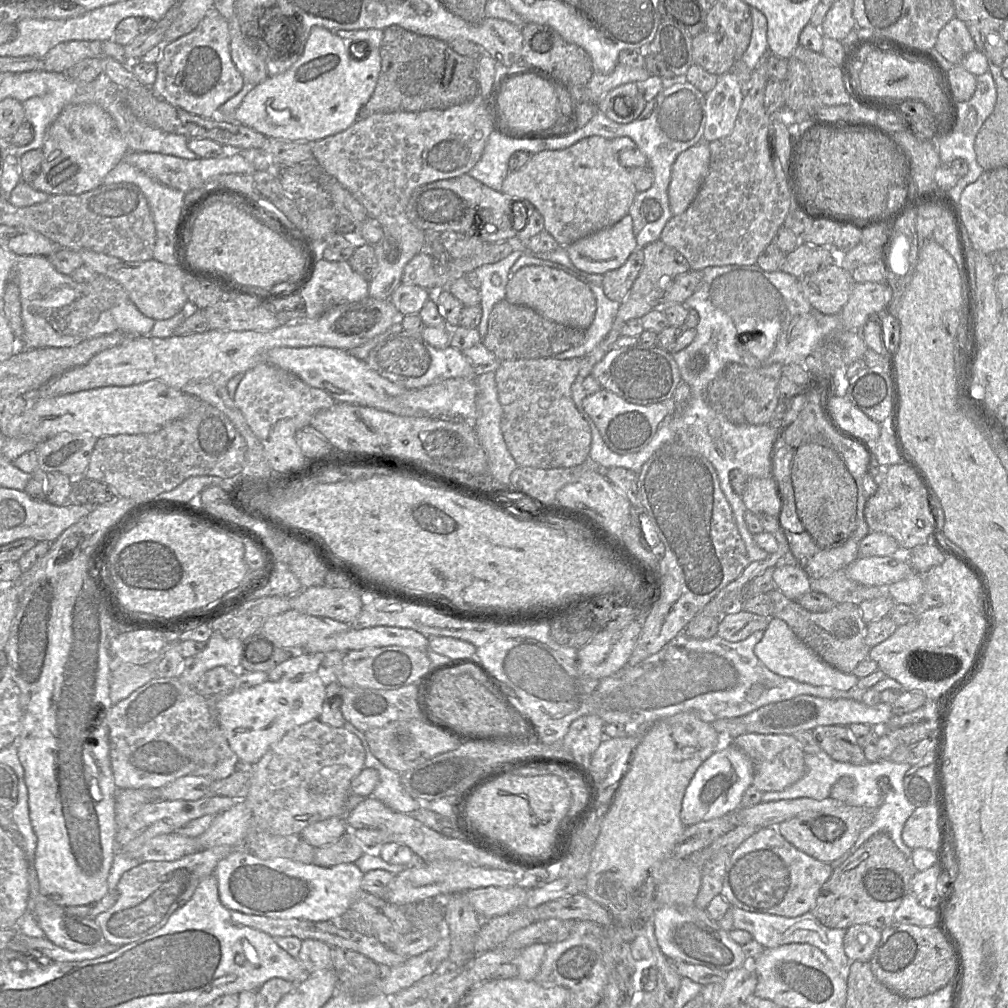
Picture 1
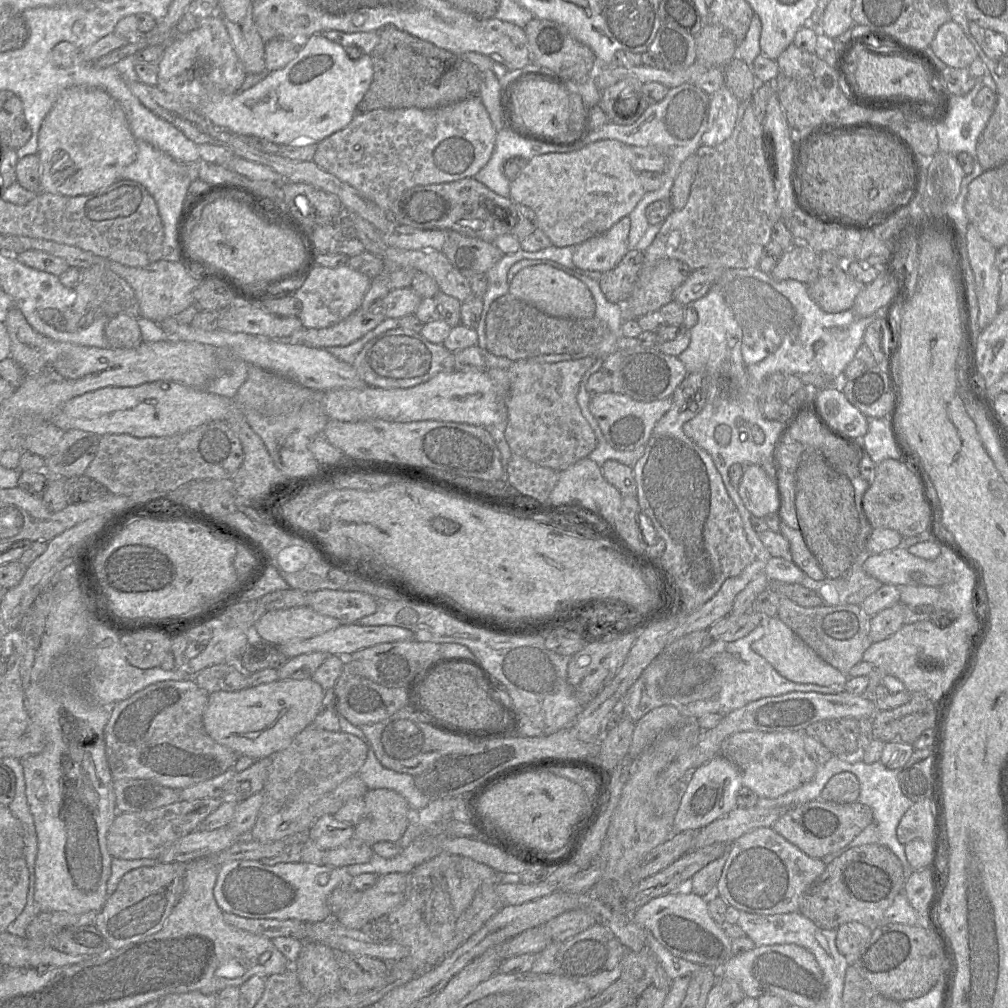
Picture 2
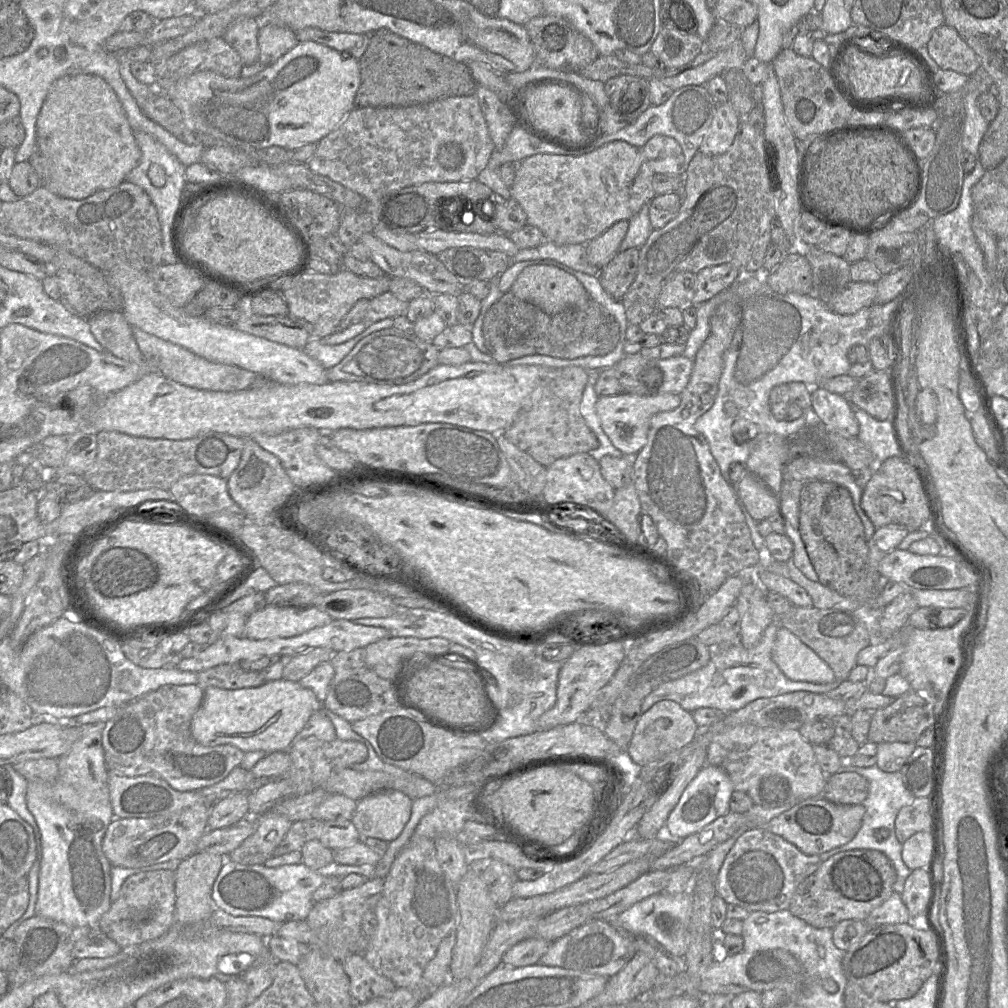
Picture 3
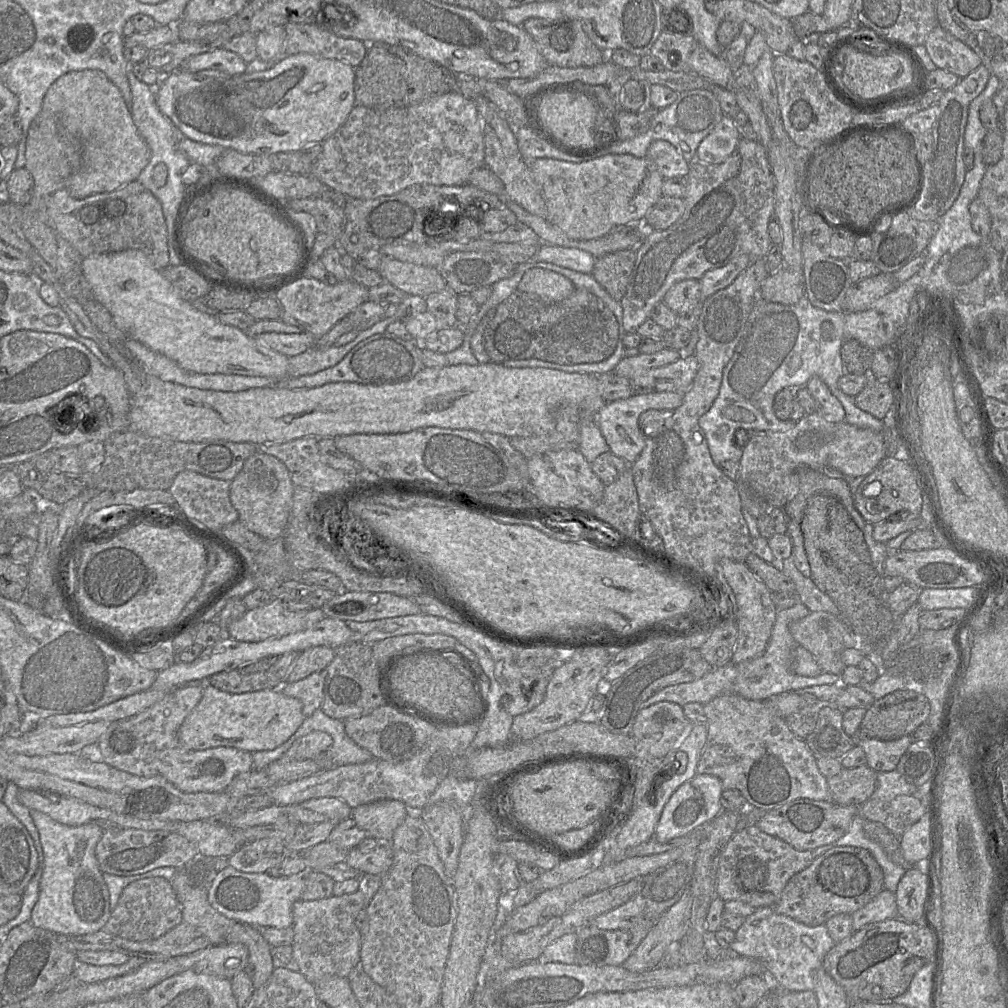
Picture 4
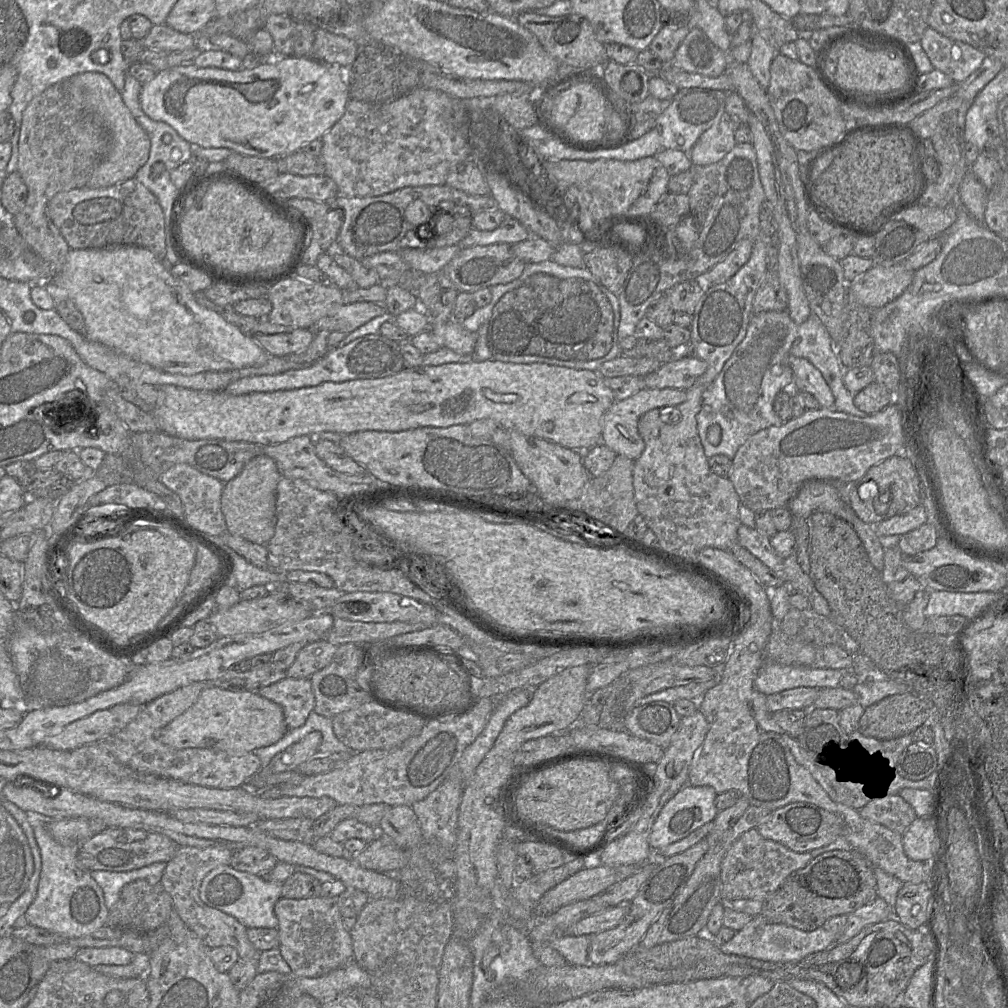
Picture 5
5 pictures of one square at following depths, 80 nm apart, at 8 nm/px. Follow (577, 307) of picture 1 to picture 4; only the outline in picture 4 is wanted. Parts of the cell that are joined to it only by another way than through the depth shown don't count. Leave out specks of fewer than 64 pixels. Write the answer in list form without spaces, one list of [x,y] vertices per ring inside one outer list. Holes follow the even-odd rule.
[[[532,268],[524,273],[517,290],[535,294],[547,302],[559,302],[570,296],[575,286],[571,280],[557,272]]]

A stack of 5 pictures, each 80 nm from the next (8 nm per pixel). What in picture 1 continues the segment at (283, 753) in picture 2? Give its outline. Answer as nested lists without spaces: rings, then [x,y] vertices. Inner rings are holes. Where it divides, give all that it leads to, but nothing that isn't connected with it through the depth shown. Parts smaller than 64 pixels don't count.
[[[314,719],[303,725],[297,726],[287,732],[281,740],[272,745],[266,754],[254,765],[251,766],[252,778],[251,786],[246,799],[250,803],[253,813],[253,822],[261,829],[268,831],[274,835],[300,835],[302,831],[309,825],[325,820],[331,817],[344,817],[346,814],[346,800],[350,794],[350,783],[364,768],[365,749],[361,740],[352,732],[344,727],[332,727],[321,722],[319,719]]]

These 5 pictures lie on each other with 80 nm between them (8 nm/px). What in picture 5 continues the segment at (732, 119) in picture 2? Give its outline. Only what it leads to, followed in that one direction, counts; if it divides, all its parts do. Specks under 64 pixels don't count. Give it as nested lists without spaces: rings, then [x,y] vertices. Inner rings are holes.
[[[725,115],[706,130],[689,152],[693,165],[706,166],[723,159],[737,144],[735,124]]]

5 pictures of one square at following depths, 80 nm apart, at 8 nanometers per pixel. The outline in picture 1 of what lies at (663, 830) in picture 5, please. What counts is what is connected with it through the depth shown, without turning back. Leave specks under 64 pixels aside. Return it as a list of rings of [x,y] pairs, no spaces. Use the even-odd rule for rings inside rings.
[[[722,740],[721,747],[700,765],[687,786],[680,812],[685,827],[735,812],[741,807],[744,792],[752,786],[753,763],[745,753],[732,746],[730,741]]]

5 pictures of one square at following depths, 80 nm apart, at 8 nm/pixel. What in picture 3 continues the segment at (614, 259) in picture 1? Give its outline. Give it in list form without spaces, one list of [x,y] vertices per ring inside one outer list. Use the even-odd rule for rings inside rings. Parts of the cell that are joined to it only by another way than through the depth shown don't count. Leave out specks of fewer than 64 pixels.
[[[620,220],[604,233],[585,244],[586,260],[599,268],[604,267],[619,252],[629,226],[629,220]]]

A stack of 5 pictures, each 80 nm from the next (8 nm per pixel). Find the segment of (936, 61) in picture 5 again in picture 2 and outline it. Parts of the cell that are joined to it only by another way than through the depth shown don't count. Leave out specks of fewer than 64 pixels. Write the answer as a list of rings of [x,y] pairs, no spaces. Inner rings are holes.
[[[953,20],[940,26],[929,49],[946,66],[953,68],[968,68],[978,57],[972,42]]]

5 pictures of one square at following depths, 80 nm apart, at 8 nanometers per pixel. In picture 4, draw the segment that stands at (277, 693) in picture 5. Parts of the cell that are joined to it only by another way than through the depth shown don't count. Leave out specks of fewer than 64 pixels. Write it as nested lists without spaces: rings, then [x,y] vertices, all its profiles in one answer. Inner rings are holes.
[[[323,670],[314,672],[296,682],[283,682],[278,689],[285,695],[299,699],[302,702],[302,712],[310,717],[320,708],[324,699]]]

